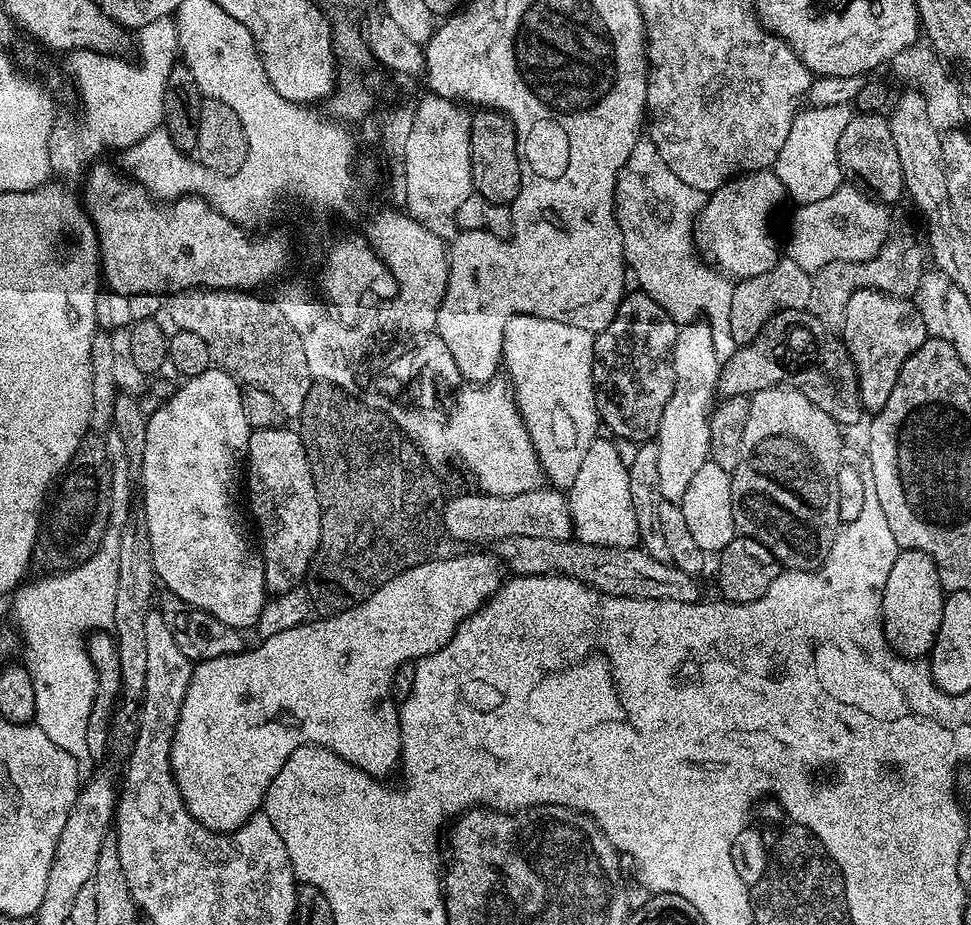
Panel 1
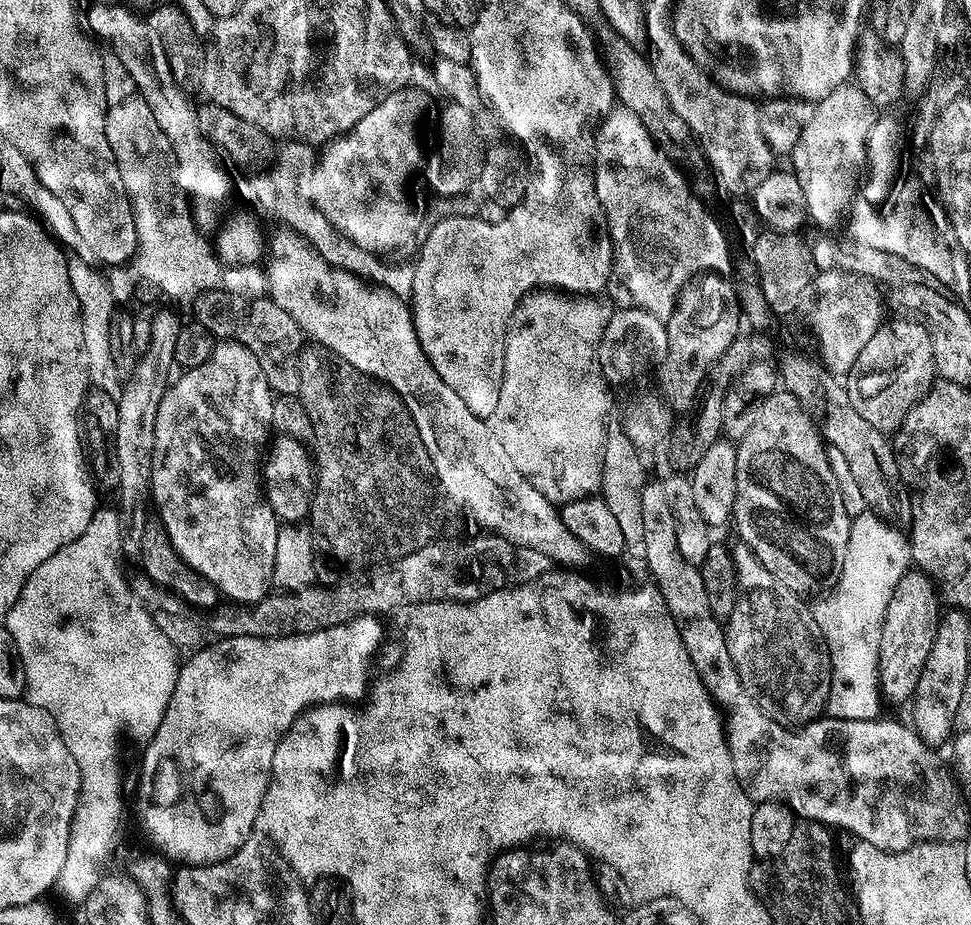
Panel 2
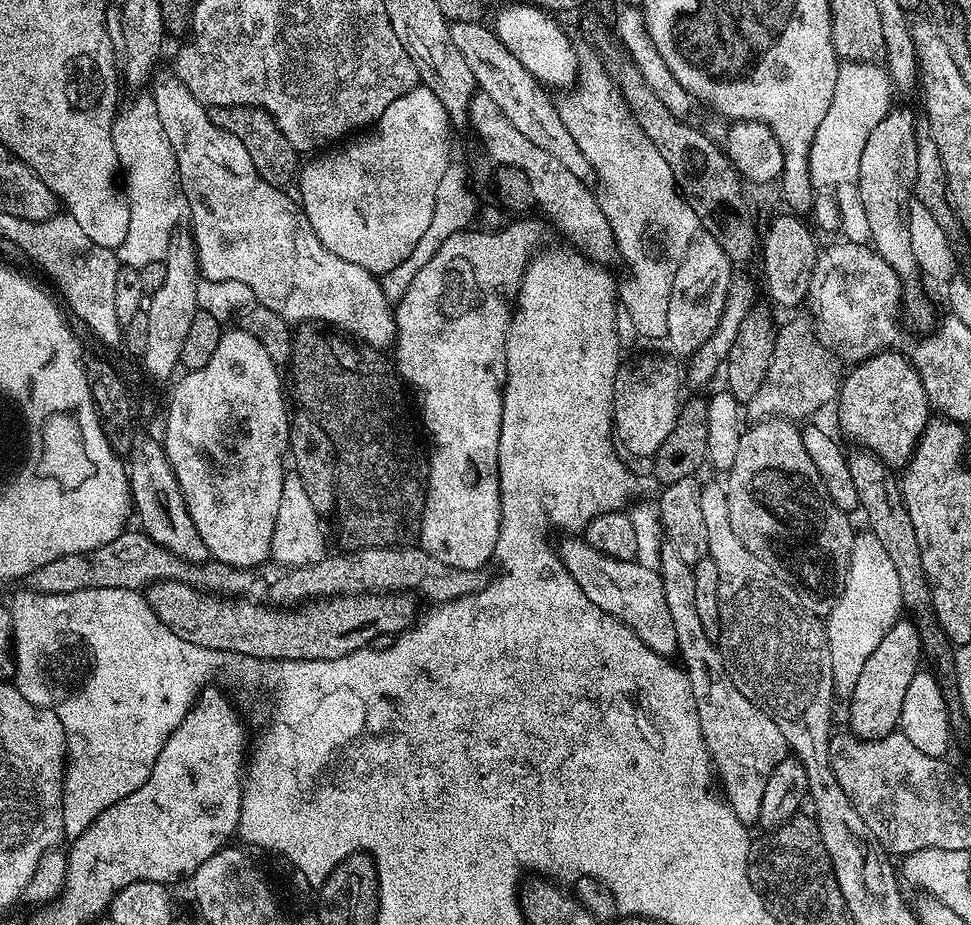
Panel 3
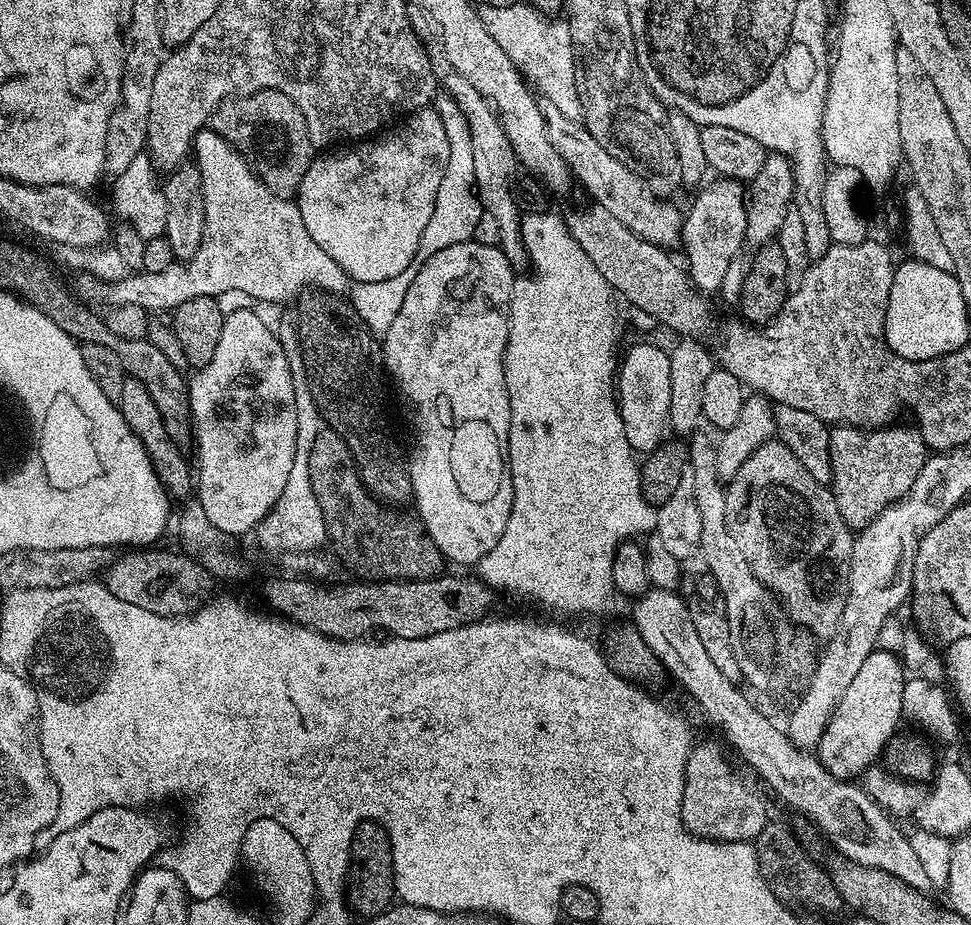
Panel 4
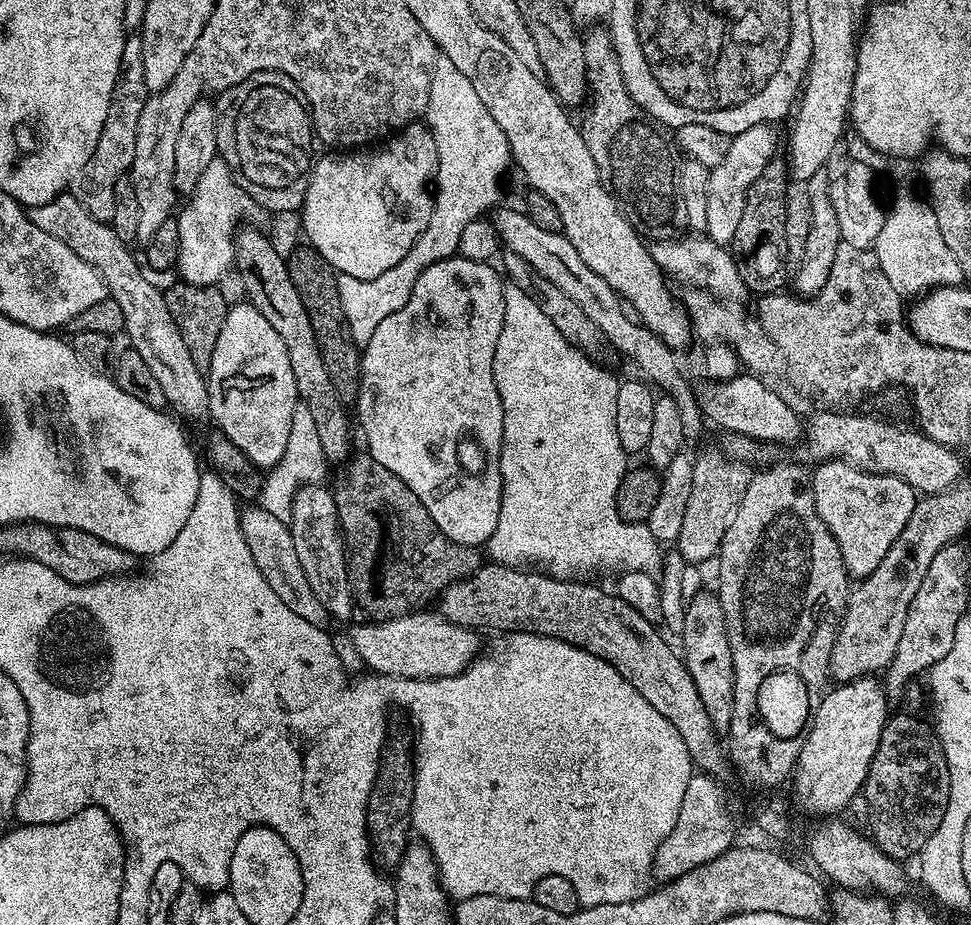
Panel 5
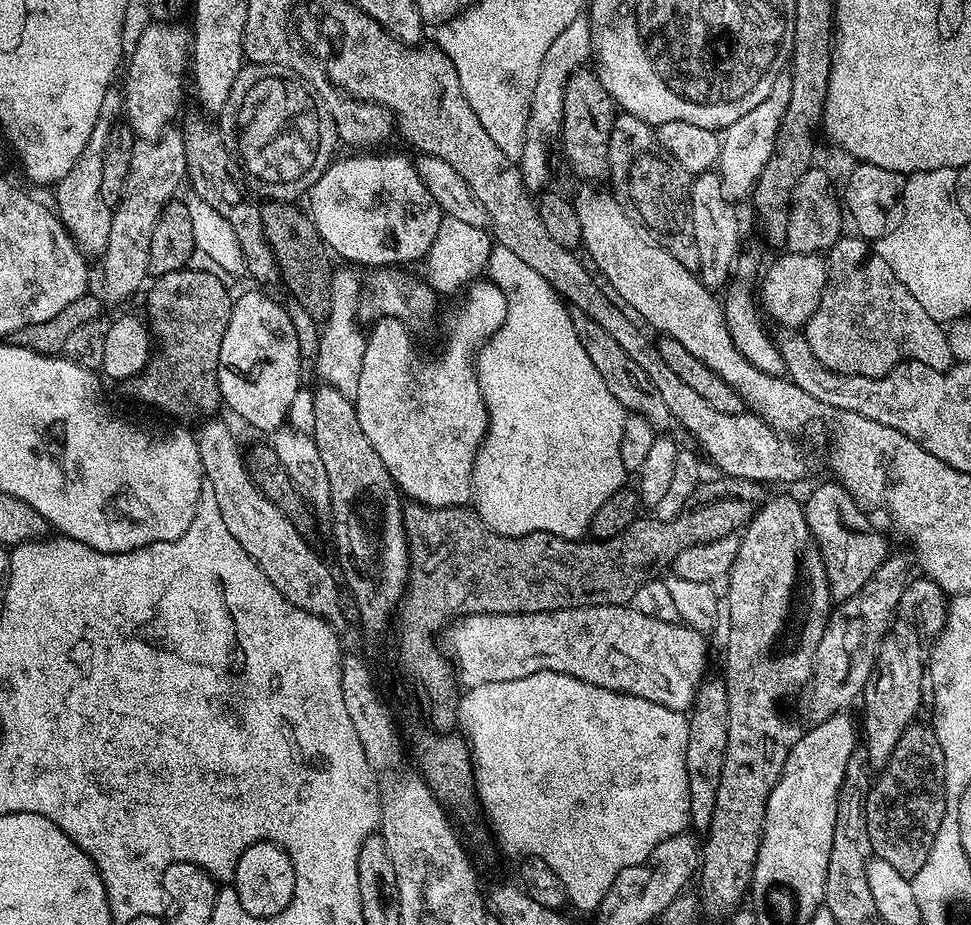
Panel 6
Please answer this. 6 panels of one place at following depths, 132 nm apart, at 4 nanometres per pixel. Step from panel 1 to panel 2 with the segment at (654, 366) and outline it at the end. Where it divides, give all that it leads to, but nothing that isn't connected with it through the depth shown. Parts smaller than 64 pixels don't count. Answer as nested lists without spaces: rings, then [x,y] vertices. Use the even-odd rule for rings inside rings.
[[[638,307],[613,311],[608,318],[608,325],[596,347],[596,363],[600,365],[600,375],[605,384],[628,384],[639,376],[644,376],[655,364],[663,365],[668,358],[668,326],[665,321],[658,319],[654,314]]]

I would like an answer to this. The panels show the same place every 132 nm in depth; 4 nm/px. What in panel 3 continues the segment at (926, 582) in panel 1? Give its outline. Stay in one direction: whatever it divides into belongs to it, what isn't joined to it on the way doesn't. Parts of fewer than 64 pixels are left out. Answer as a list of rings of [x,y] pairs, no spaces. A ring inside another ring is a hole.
[[[907,619],[897,620],[882,642],[878,642],[878,650],[866,658],[866,666],[862,666],[862,674],[858,674],[858,682],[847,701],[851,735],[862,740],[881,740],[883,736],[897,731],[906,690],[921,667],[920,629],[911,619]]]

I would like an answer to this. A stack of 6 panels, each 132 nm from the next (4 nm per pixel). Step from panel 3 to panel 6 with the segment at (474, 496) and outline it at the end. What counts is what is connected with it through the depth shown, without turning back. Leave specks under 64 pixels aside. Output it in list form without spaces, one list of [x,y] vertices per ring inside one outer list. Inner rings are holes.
[[[487,278],[473,280],[459,293],[458,298],[460,301],[444,316],[444,352],[438,353],[437,356],[423,356],[416,349],[415,342],[412,341],[413,333],[408,325],[403,324],[398,318],[379,317],[375,321],[377,324],[373,326],[372,333],[369,331],[366,336],[366,354],[362,354],[362,375],[358,377],[358,394],[354,398],[356,413],[358,414],[358,426],[362,426],[362,434],[366,434],[370,446],[374,446],[374,450],[378,450],[378,458],[382,458],[386,470],[390,470],[397,488],[409,501],[428,504],[431,508],[454,508],[467,505],[471,501],[472,467],[476,461],[476,451],[479,450],[480,444],[484,441],[484,435],[488,429],[488,411],[476,381],[476,358],[480,349],[500,329],[506,318],[506,296],[502,294],[502,290],[496,284]]]

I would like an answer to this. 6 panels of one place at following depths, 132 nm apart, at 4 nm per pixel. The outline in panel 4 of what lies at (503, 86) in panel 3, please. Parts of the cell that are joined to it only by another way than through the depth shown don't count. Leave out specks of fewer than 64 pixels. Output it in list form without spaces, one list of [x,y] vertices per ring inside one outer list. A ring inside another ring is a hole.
[[[541,99],[540,109],[554,150],[562,154],[562,158],[568,163],[571,175],[575,179],[577,176],[584,183],[585,190],[593,196],[591,199],[595,203],[610,210],[610,214],[614,214],[614,218],[618,218],[618,222],[622,222],[626,230],[638,234],[638,238],[646,242],[657,244],[659,248],[665,250],[672,250],[675,244],[677,247],[681,243],[684,212],[676,209],[668,201],[671,199],[661,198],[657,193],[652,192],[648,188],[648,181],[638,178],[634,170],[618,162],[618,158],[614,158],[614,154],[610,154],[610,150],[606,150],[606,146],[602,146],[602,142],[598,142],[598,138],[594,138],[594,134],[590,134],[590,130],[585,128],[580,120],[566,118],[566,114],[562,114],[558,106],[554,106],[554,102]]]

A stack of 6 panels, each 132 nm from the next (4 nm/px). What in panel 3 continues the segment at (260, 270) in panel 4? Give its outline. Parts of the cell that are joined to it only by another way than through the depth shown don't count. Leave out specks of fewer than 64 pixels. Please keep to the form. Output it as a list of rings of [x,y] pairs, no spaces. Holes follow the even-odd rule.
[[[157,71],[150,81],[150,93],[158,108],[162,128],[176,152],[183,199],[192,196],[187,207],[196,204],[194,220],[204,220],[204,237],[198,242],[198,267],[203,279],[218,282],[233,279],[244,282],[253,291],[257,305],[269,308],[286,321],[315,322],[321,326],[331,326],[355,338],[361,345],[369,344],[372,347],[369,349],[391,349],[396,343],[394,304],[386,298],[379,279],[373,272],[362,270],[362,266],[354,266],[354,262],[346,262],[346,258],[338,258],[338,254],[330,254],[330,250],[326,250],[326,246],[318,242],[318,234],[314,234],[297,201],[293,197],[291,200],[284,193],[287,191],[263,180],[246,146],[242,146],[242,142],[234,134],[214,126],[208,116],[208,108],[196,100],[190,90],[186,90],[175,71]]]

